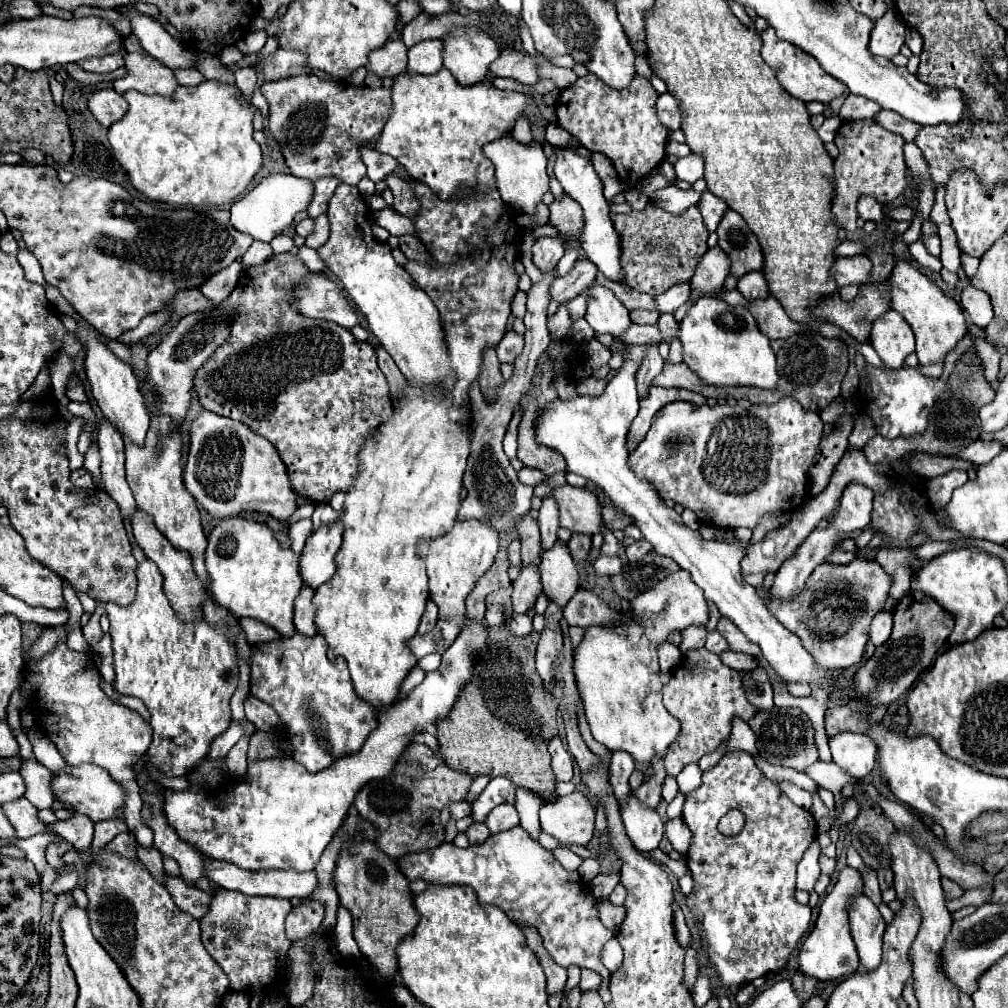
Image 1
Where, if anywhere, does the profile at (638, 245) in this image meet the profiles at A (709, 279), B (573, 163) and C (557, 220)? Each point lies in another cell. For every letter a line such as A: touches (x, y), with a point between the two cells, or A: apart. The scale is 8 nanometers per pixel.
A: touches (697, 263)
B: touches (621, 252)
C: apart

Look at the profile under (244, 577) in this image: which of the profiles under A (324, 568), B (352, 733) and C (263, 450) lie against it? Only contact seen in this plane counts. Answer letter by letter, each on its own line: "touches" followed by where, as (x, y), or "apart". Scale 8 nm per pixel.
A: touches (299, 571)
B: touches (289, 636)
C: touches (230, 516)

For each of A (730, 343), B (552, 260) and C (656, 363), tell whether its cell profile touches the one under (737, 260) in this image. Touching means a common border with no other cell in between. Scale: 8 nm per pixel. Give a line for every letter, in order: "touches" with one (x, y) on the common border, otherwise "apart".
A: apart
B: apart
C: apart

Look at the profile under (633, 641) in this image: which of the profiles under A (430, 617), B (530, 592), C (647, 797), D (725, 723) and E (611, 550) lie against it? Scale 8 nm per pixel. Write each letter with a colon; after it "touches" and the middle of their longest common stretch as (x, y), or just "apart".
A: apart
B: apart
C: touches (652, 763)
D: touches (673, 716)
E: apart

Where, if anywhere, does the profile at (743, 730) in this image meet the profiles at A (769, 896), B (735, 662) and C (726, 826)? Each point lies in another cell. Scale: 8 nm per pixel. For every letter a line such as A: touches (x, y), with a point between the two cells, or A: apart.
A: touches (741, 750)
B: apart
C: apart

